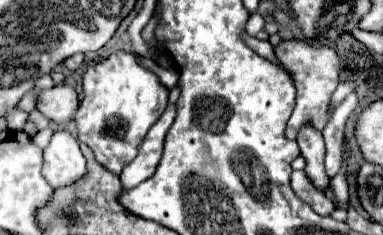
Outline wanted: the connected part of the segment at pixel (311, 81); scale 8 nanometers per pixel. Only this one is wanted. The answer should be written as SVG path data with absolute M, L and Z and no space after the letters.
M284 40L276 48L276 56L280 62L292 72L294 86L298 90L296 94L296 108L290 116L286 126L286 138L295 140L303 125L311 125L316 130L322 131L328 122L328 104L330 96L338 86L338 72L340 72L340 60L334 50L330 48L314 48L304 40Z

